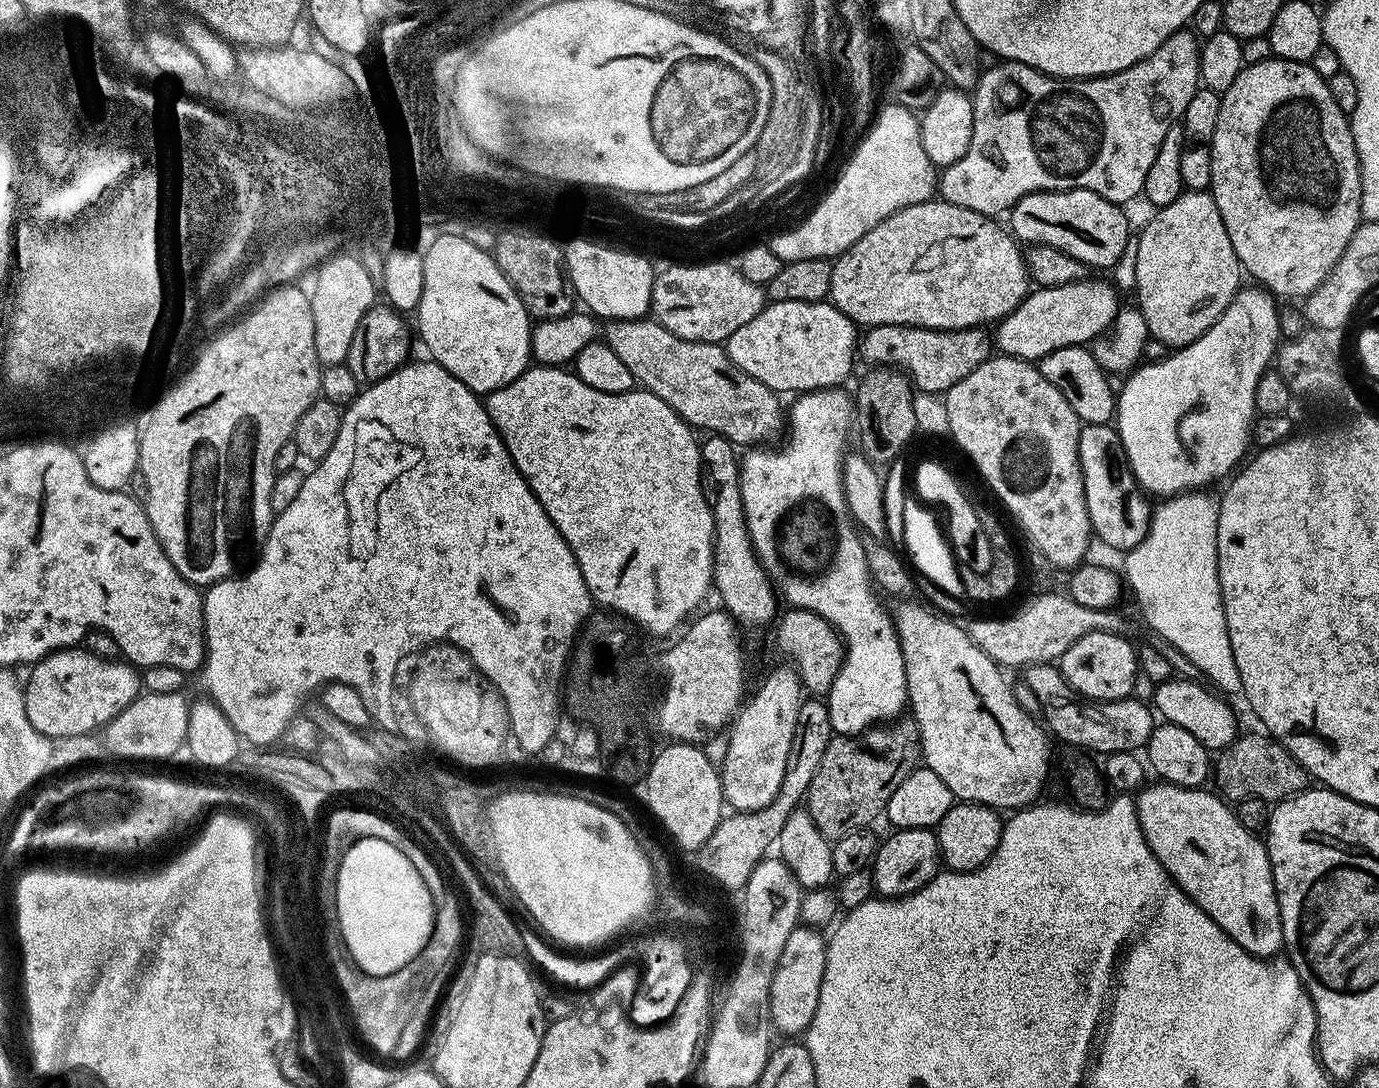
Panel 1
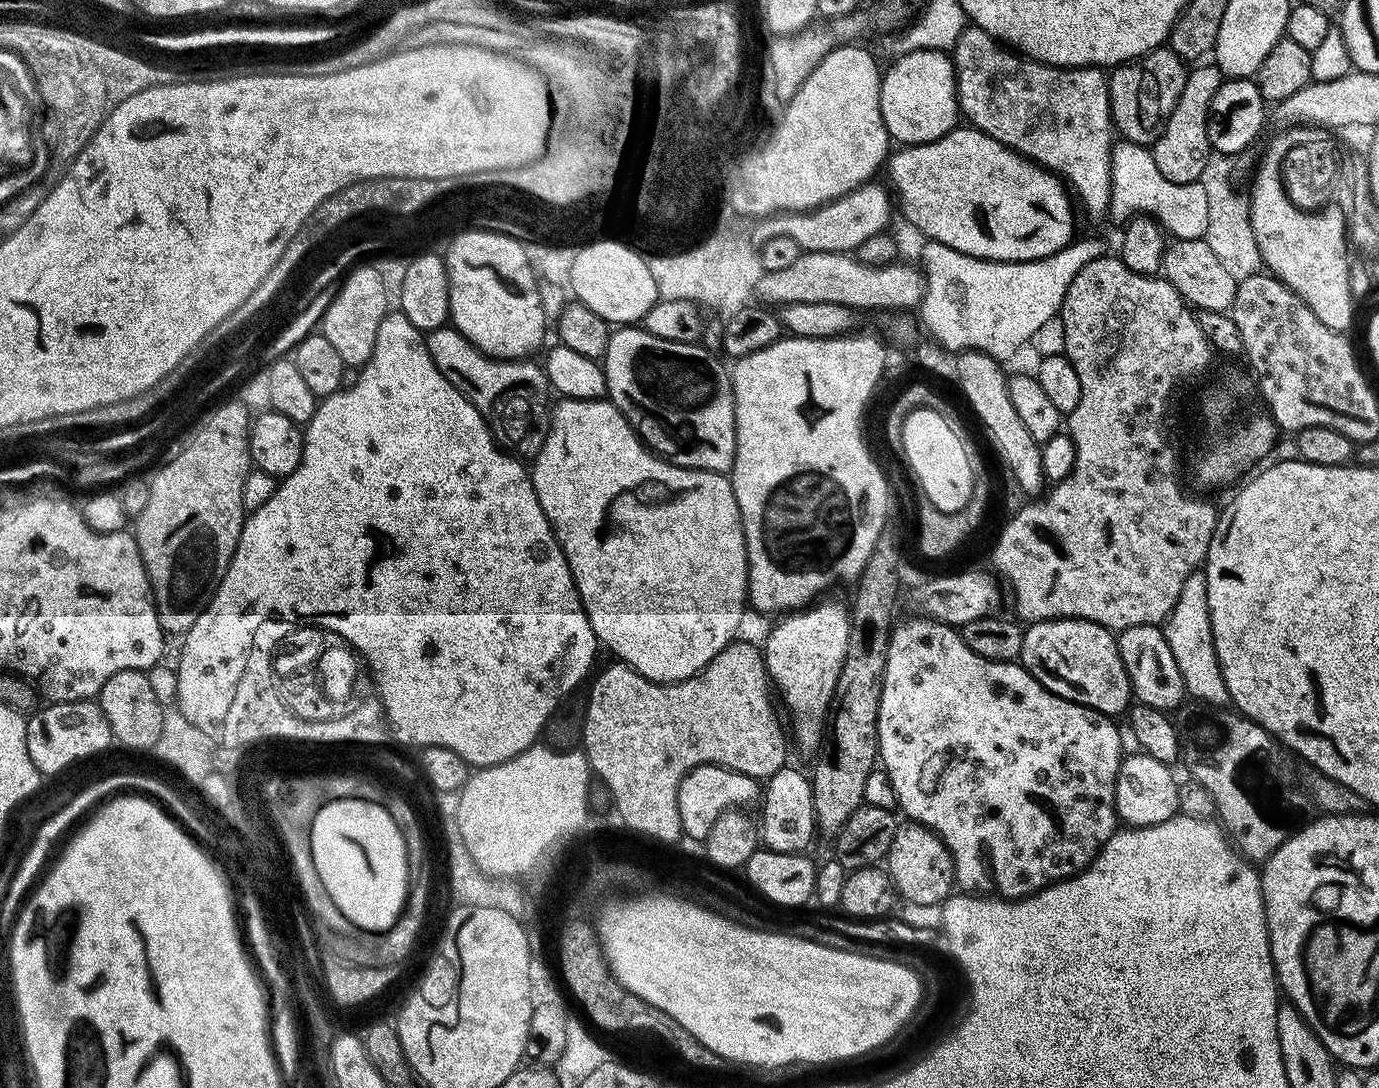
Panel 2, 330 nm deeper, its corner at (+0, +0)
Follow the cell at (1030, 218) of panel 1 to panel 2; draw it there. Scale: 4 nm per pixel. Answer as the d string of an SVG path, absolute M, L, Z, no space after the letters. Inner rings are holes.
M957 126L934 142L899 150L893 151L886 161L887 183L898 201L899 211L901 208L905 218L916 224L918 231L925 232L925 237L983 260L1045 260L1073 243L1077 235L1076 216L1072 213L1074 200L1064 181L984 132L971 126Z

